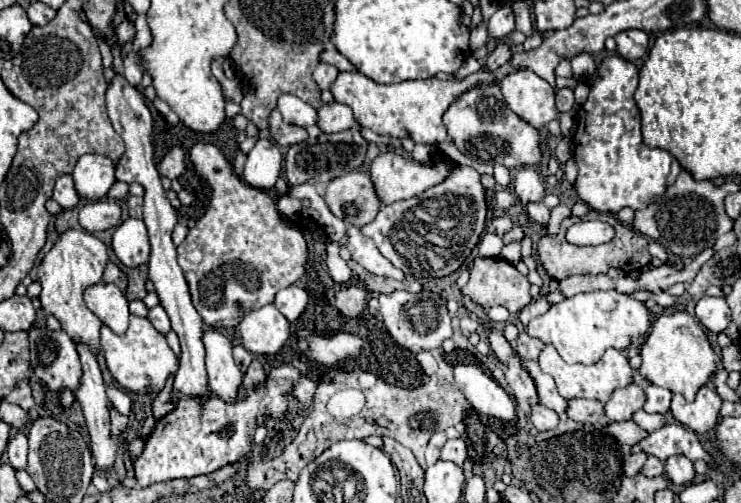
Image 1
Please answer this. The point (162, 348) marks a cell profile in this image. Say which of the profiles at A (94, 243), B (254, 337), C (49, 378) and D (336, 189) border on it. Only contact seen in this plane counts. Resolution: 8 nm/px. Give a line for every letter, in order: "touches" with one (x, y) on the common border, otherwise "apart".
A: touches (100, 338)
B: apart
C: apart
D: apart

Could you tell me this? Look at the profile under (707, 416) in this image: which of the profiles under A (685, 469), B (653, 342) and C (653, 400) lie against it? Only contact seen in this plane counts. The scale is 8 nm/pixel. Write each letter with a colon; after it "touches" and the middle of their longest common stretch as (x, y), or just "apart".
A: apart
B: touches (695, 394)
C: touches (670, 401)

